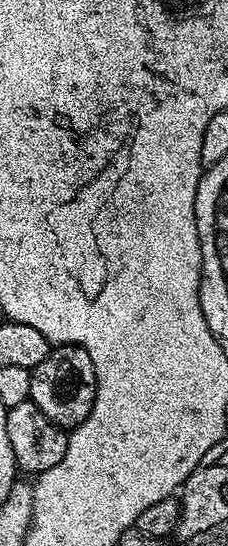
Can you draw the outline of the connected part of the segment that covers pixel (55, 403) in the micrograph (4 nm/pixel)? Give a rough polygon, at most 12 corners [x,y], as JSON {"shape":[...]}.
{"shape":[[51,347],[31,371],[29,400],[58,428],[92,414],[88,350]]}

